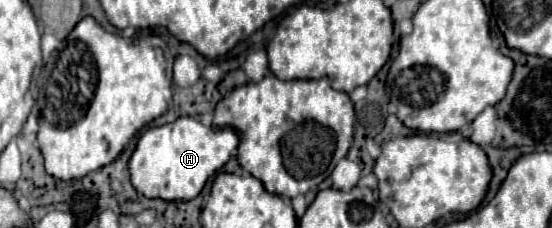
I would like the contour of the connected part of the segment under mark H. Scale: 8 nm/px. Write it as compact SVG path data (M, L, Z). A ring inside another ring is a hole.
M178 117L174 123L152 127L142 133L130 159L132 185L148 199L192 201L200 195L206 181L212 179L234 155L240 137L234 129L212 129L194 117Z

